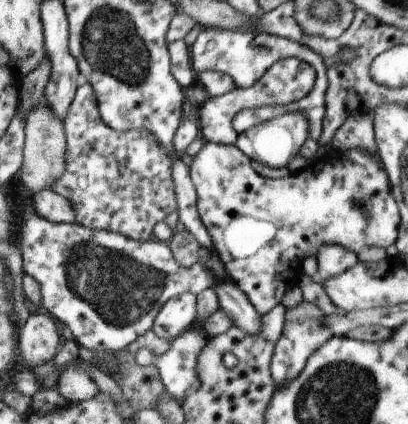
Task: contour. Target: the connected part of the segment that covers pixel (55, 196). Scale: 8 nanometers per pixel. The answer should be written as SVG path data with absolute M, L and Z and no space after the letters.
M45 189L31 195L31 203L35 207L35 213L41 219L47 219L51 223L61 223L61 225L71 225L75 221L75 211L71 203L59 193L55 193L53 189Z

